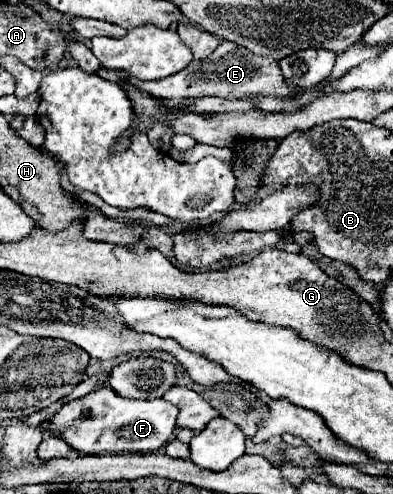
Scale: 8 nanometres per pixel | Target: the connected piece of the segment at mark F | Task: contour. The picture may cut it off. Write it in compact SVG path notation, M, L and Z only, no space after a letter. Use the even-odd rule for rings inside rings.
M102 386L96 392L90 392L88 396L74 400L66 406L62 406L56 414L54 414L54 430L60 438L64 438L72 448L76 450L84 450L86 454L124 454L124 452L156 452L160 446L164 446L164 442L170 440L170 436L176 430L176 418L178 418L178 410L174 404L166 402L164 398L160 400L128 400L118 396L112 388ZM82 410L90 410L90 418L80 418Z

